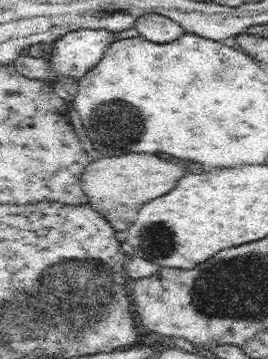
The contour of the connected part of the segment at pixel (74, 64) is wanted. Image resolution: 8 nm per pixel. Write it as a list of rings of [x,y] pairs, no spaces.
[[[79,29],[68,32],[46,48],[45,57],[56,77],[79,81],[104,55],[105,49],[116,40],[105,29]]]

